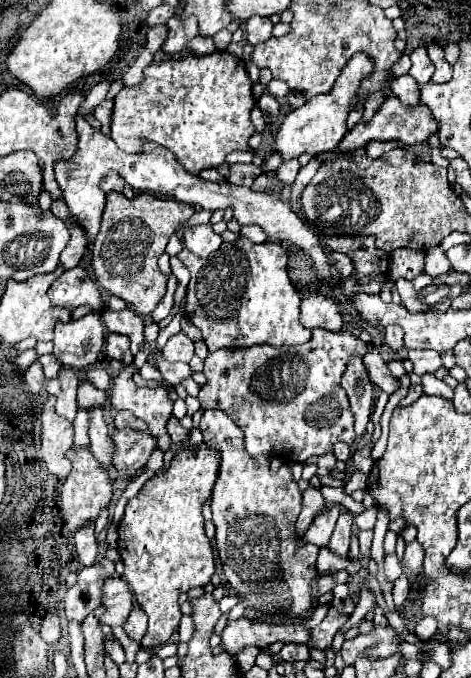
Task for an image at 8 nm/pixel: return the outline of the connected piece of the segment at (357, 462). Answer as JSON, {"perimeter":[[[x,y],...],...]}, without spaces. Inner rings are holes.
{"perimeter":[[[367,443],[367,445],[361,447],[357,453],[353,453],[353,457],[351,457],[351,465],[353,465],[353,469],[359,469],[359,471],[363,471],[365,475],[369,475],[369,471],[373,469],[371,443]]]}

